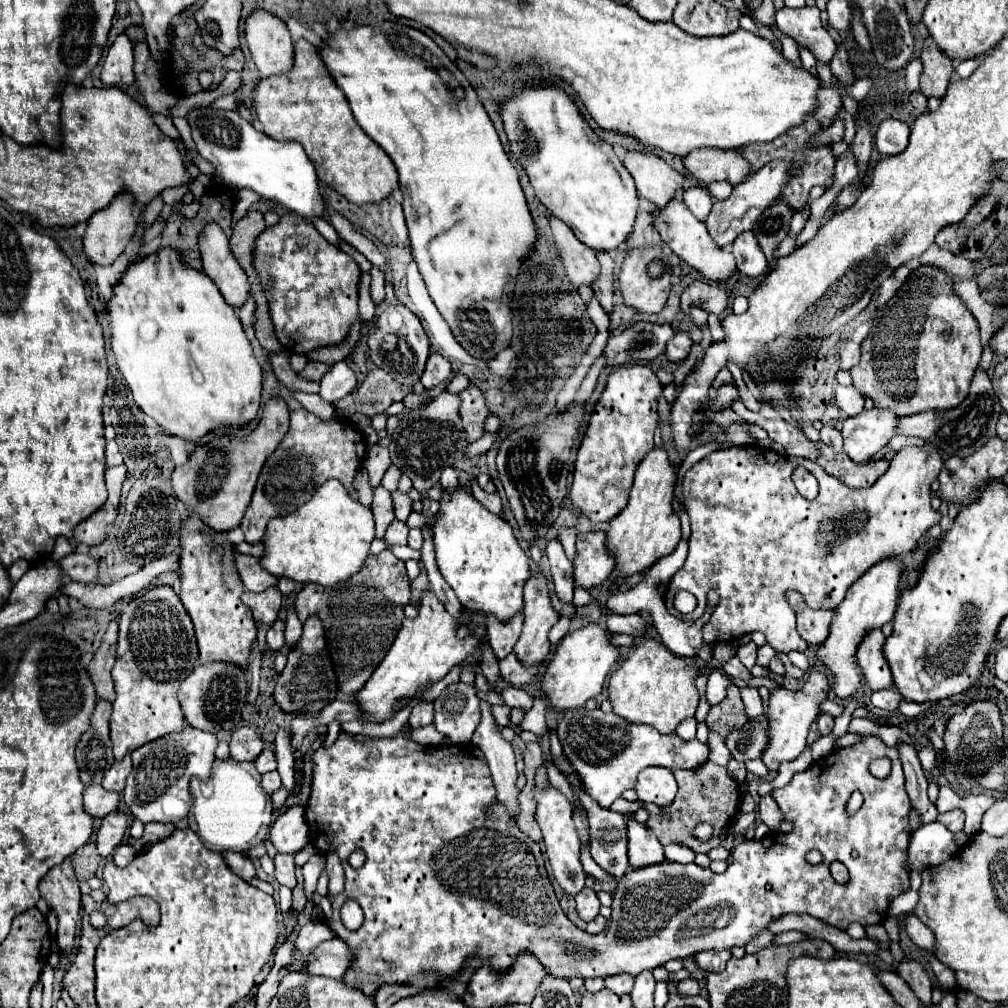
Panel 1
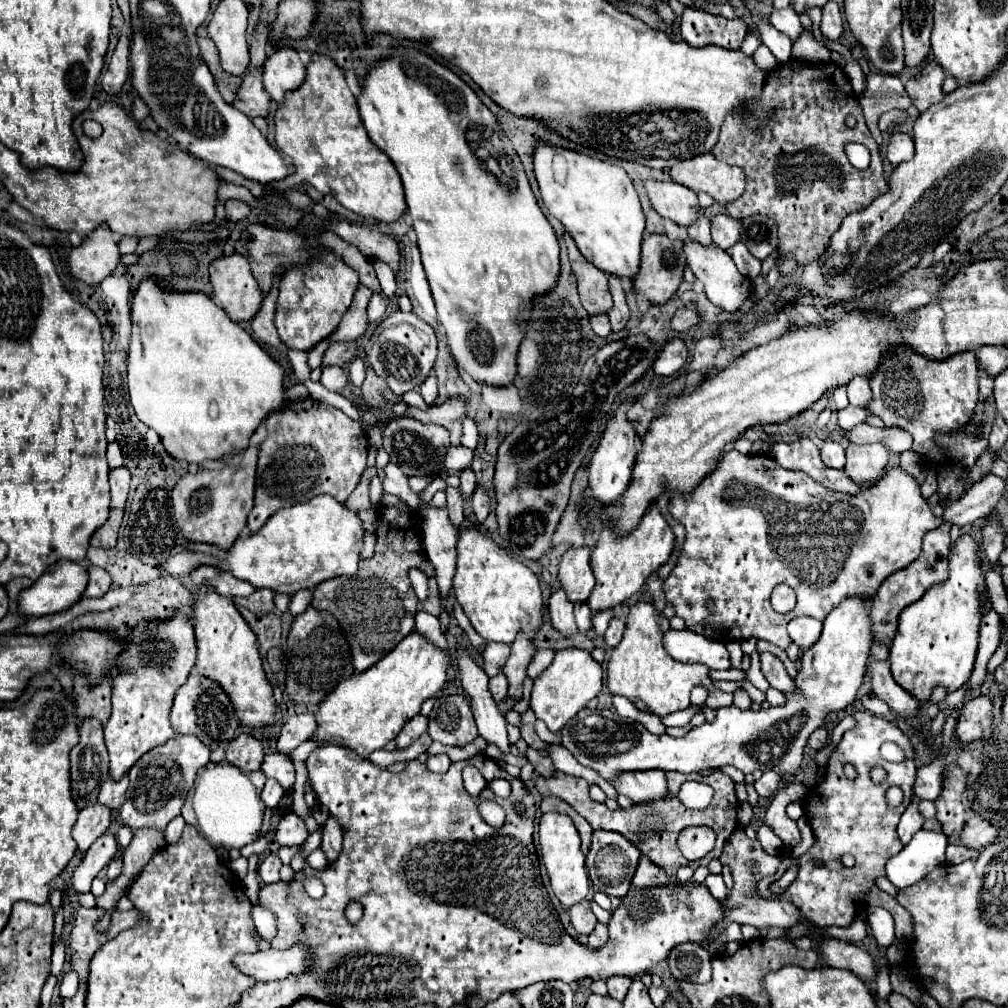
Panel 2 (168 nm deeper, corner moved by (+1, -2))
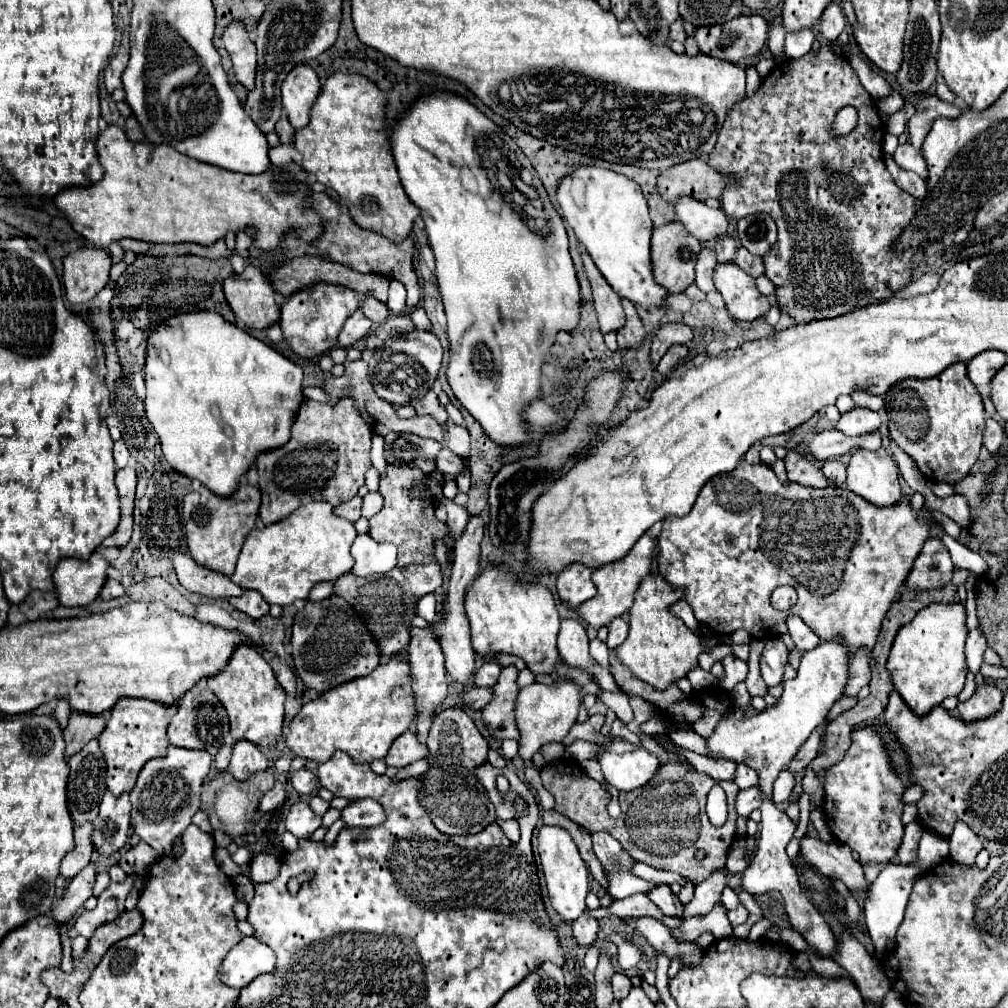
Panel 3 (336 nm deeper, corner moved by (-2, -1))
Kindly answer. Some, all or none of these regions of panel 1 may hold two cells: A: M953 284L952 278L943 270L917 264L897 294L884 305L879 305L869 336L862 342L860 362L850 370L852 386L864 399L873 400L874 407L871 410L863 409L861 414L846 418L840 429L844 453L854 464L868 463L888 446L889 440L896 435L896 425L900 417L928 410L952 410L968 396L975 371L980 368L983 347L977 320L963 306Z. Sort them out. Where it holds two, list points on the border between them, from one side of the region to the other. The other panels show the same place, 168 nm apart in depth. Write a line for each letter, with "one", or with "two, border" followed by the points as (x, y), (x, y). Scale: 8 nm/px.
A: two, border (873, 407), (888, 409), (899, 417)

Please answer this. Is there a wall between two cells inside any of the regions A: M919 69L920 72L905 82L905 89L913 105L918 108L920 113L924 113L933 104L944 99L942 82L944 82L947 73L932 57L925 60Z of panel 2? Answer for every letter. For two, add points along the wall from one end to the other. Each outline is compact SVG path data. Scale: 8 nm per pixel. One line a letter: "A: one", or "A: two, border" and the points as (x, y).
A: one

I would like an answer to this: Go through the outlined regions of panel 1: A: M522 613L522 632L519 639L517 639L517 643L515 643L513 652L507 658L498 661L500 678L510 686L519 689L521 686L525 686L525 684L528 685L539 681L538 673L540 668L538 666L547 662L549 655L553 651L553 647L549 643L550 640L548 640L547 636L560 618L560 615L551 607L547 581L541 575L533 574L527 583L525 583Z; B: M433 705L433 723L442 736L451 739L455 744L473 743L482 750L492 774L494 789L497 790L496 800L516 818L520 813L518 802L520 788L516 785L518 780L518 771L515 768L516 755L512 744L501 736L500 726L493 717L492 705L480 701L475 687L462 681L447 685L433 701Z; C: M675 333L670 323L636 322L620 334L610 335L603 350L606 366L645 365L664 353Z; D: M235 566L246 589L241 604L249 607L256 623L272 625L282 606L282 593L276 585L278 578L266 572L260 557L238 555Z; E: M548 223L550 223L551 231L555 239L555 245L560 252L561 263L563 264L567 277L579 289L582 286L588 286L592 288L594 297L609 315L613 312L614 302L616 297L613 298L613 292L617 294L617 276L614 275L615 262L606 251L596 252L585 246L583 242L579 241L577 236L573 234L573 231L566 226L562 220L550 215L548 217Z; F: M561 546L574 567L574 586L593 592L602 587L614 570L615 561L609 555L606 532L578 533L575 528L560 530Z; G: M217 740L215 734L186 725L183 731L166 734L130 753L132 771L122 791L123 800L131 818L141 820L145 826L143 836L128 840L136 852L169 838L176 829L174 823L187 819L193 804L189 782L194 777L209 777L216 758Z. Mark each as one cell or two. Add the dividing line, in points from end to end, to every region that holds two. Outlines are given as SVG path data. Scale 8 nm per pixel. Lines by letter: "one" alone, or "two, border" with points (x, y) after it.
A: two, border (512, 652), (526, 666), (537, 666)
B: two, border (480, 701), (479, 723), (470, 737), (470, 742)
C: one
D: two, border (276, 585), (272, 585), (262, 591), (246, 590)
E: two, border (596, 252), (596, 258), (599, 262), (599, 273), (591, 284), (592, 287)
F: two, border (578, 533), (575, 536), (575, 550), (572, 561)
G: two, border (173, 823), (153, 821), (144, 824)

